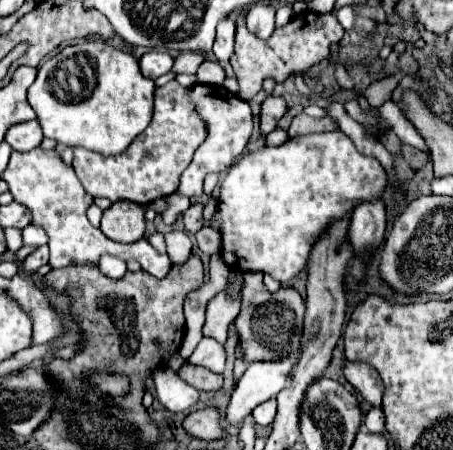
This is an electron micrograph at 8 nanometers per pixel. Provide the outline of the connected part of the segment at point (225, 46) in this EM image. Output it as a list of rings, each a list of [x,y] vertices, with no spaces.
[[[227,16],[217,26],[217,38],[213,44],[213,54],[219,62],[229,62],[233,56],[233,44],[235,44],[235,20]]]

